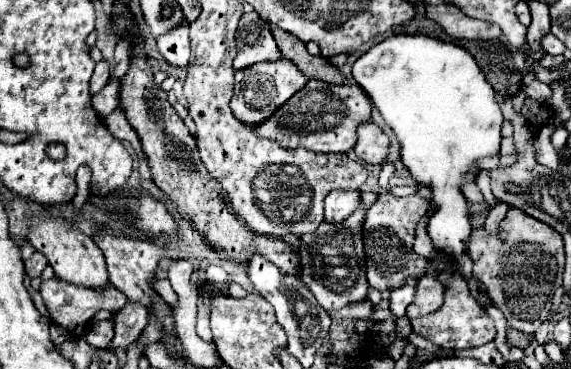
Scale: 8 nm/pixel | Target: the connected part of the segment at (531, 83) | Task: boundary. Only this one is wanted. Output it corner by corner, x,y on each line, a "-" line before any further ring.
525,74
523,78
523,92
527,96
531,96
533,100
541,100
541,102
547,102
551,98
551,88
543,82
539,82
533,74

